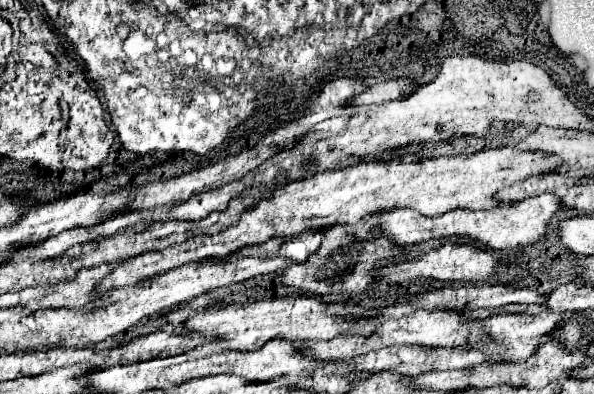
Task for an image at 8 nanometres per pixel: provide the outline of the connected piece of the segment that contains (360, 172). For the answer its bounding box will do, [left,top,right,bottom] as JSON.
[96,146,562,296]

